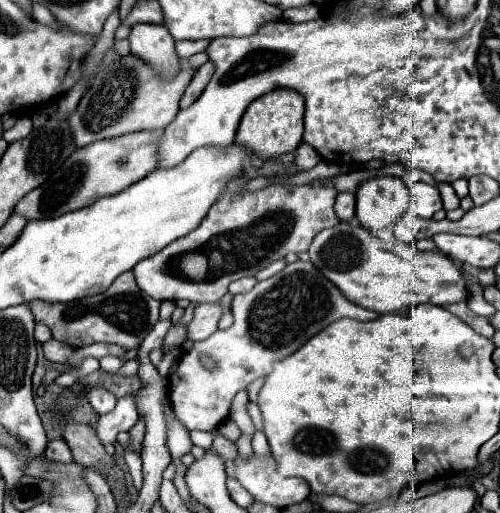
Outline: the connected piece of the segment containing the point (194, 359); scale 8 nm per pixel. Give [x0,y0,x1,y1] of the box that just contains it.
[168,261,376,431]

